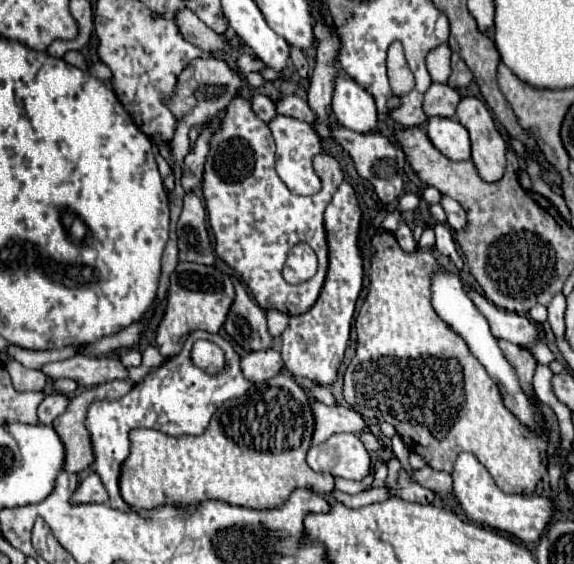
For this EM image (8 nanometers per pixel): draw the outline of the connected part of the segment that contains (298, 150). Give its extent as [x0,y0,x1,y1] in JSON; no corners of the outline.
[268,114,324,194]

